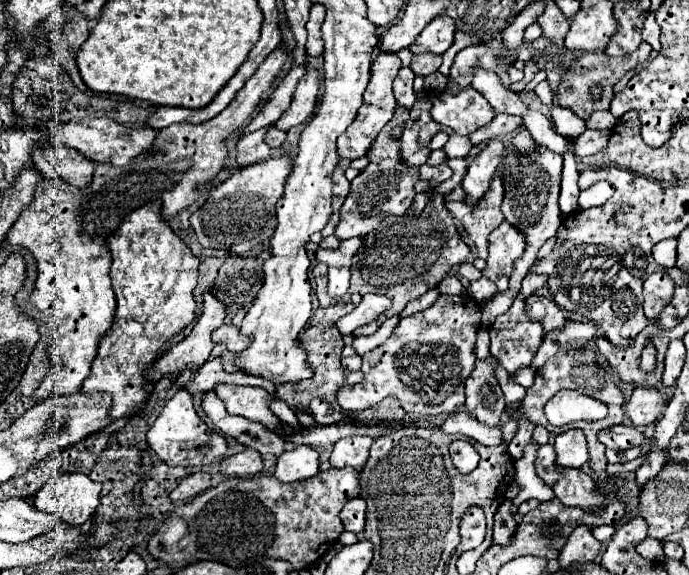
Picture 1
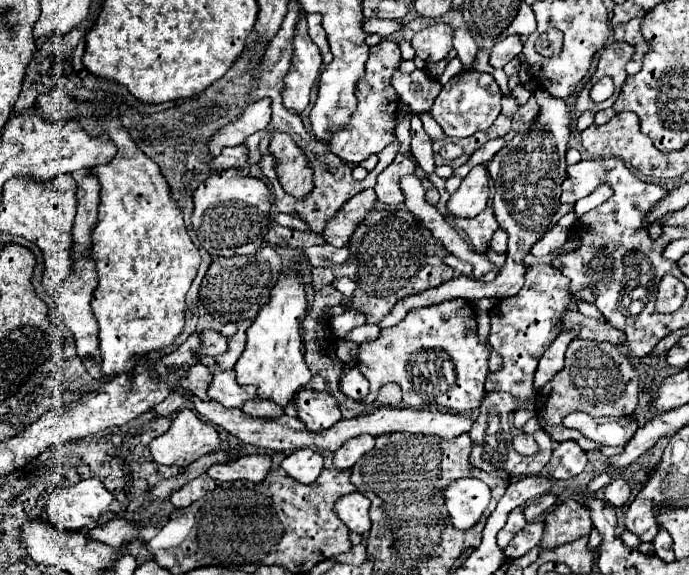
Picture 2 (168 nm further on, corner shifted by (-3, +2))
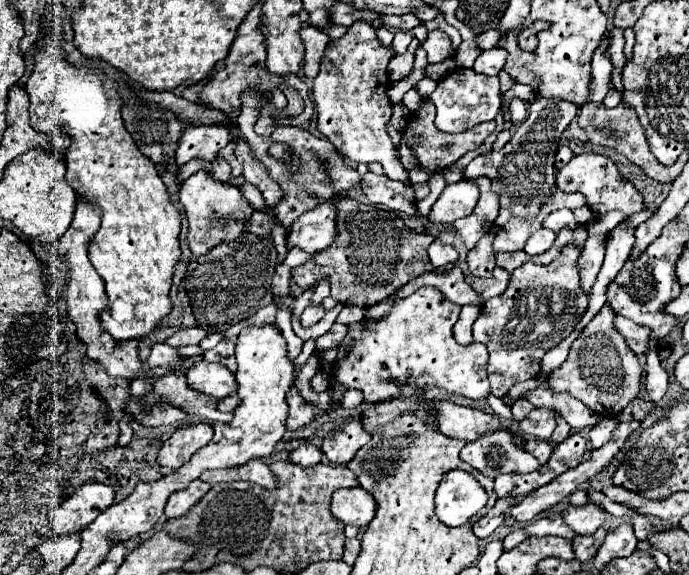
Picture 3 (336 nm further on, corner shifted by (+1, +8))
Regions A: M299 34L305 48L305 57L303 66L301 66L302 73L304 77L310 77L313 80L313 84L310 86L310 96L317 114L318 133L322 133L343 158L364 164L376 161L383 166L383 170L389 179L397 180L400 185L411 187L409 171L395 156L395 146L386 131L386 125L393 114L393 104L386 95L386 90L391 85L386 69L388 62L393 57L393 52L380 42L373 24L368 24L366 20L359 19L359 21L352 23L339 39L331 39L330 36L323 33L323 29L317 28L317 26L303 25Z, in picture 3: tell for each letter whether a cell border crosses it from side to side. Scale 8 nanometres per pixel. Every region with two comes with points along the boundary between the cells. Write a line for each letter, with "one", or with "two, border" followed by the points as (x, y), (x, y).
A: two, border (331, 39), (323, 50), (319, 70), (313, 80)

